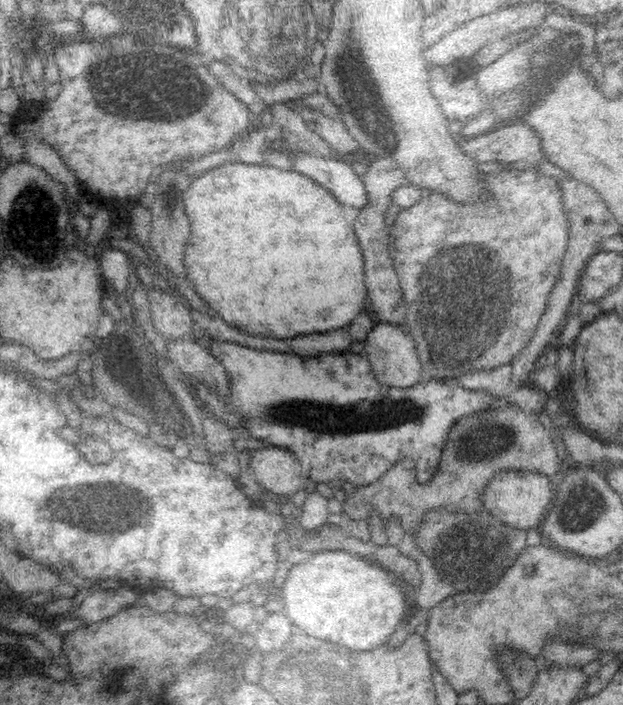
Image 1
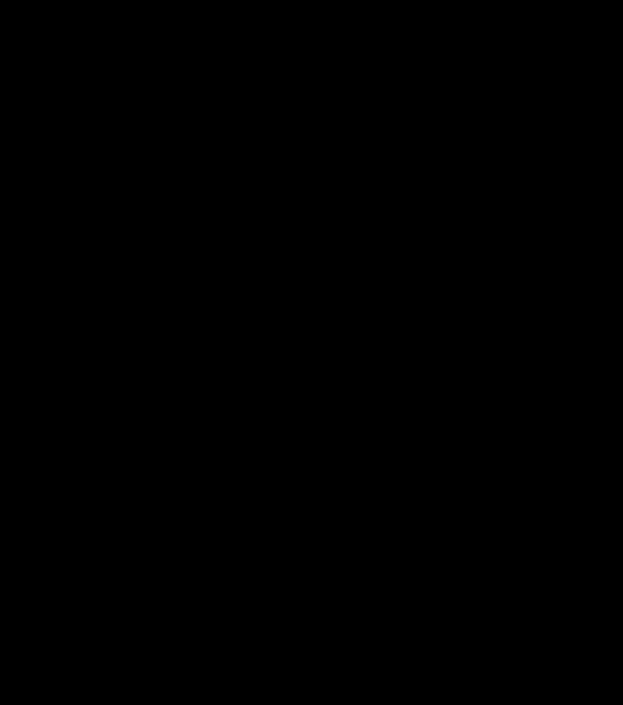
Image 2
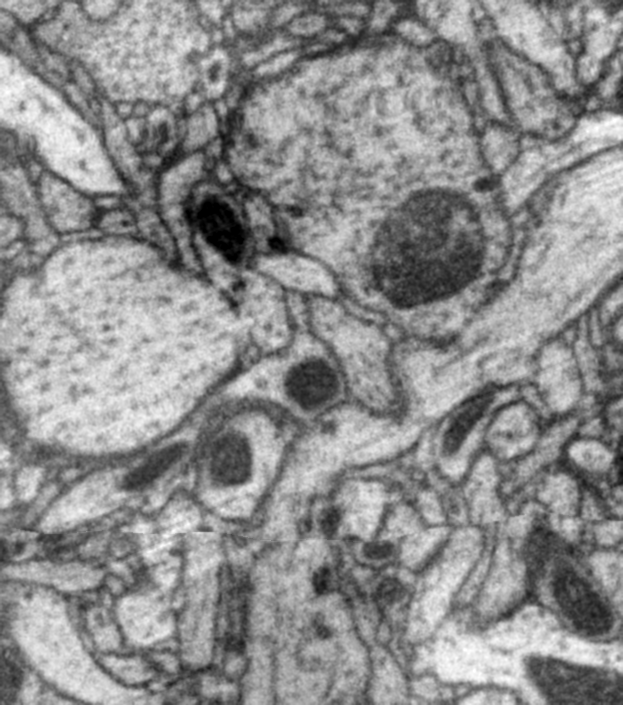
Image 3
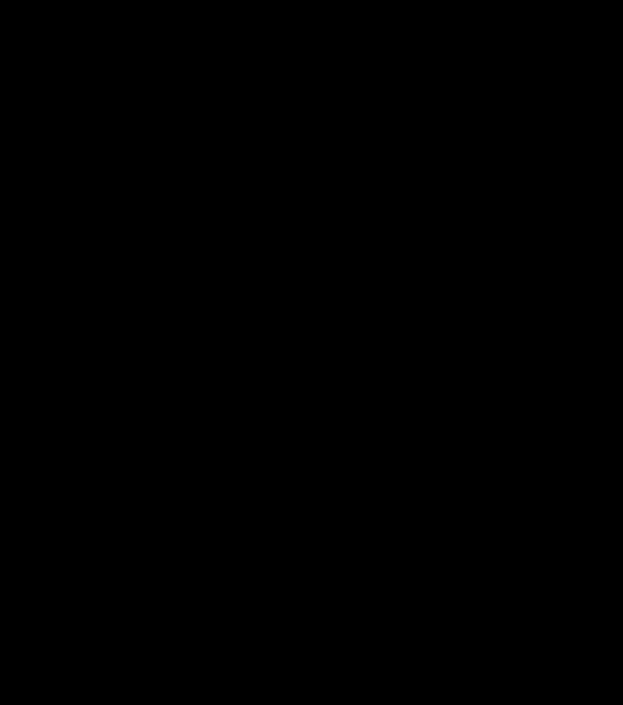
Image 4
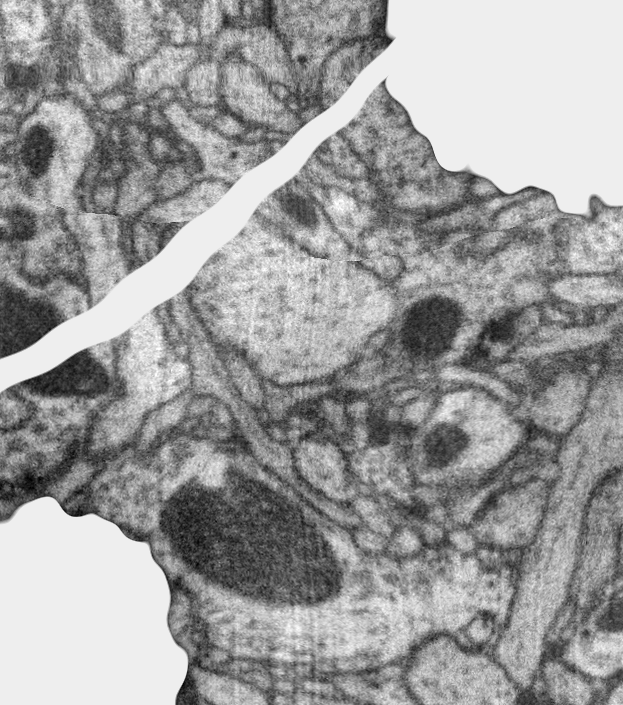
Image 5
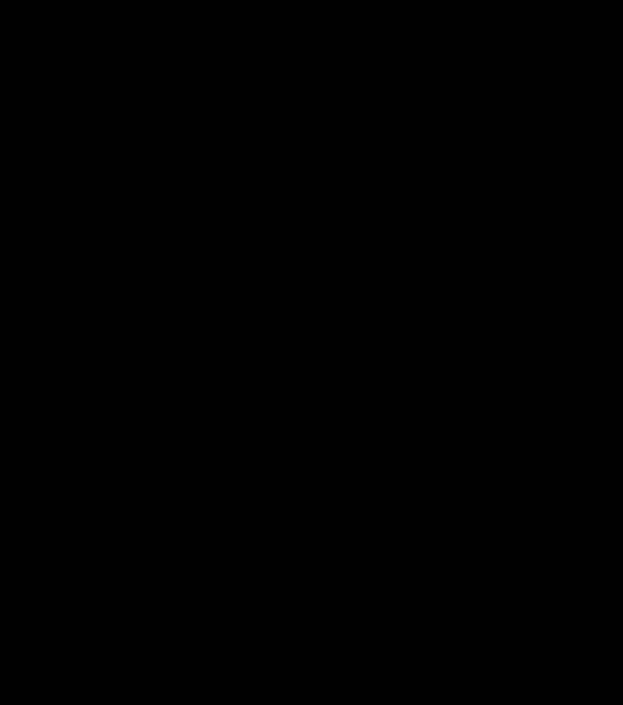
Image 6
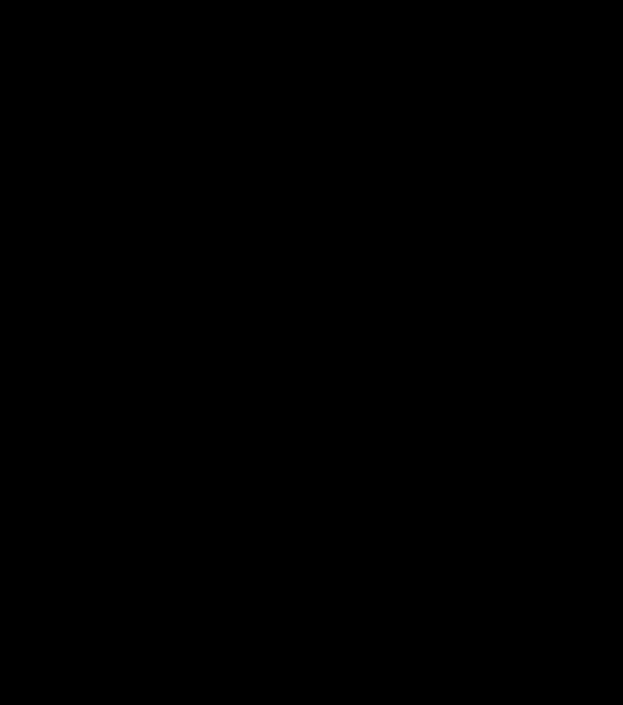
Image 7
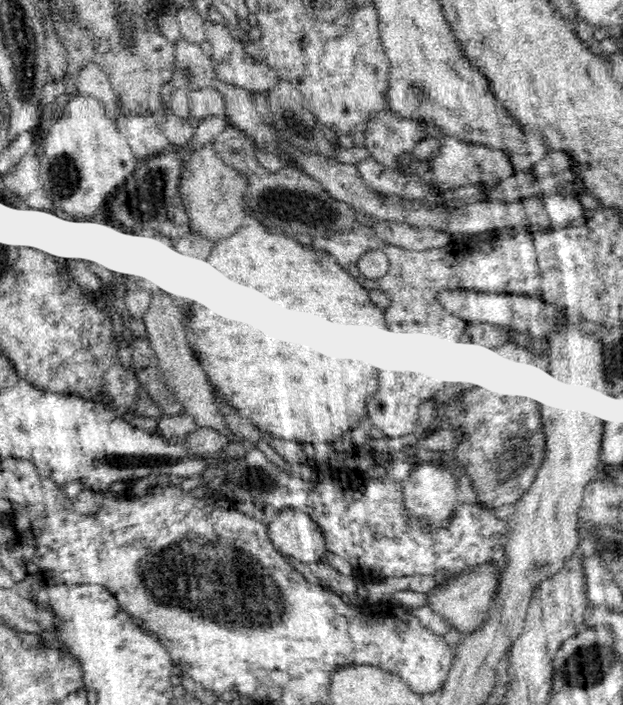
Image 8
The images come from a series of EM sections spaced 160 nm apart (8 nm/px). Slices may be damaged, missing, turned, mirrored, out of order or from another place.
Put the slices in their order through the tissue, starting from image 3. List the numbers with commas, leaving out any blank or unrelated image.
3, 5, 8, 1

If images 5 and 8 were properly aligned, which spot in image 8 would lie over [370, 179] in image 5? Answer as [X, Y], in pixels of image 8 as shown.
[378, 208]

